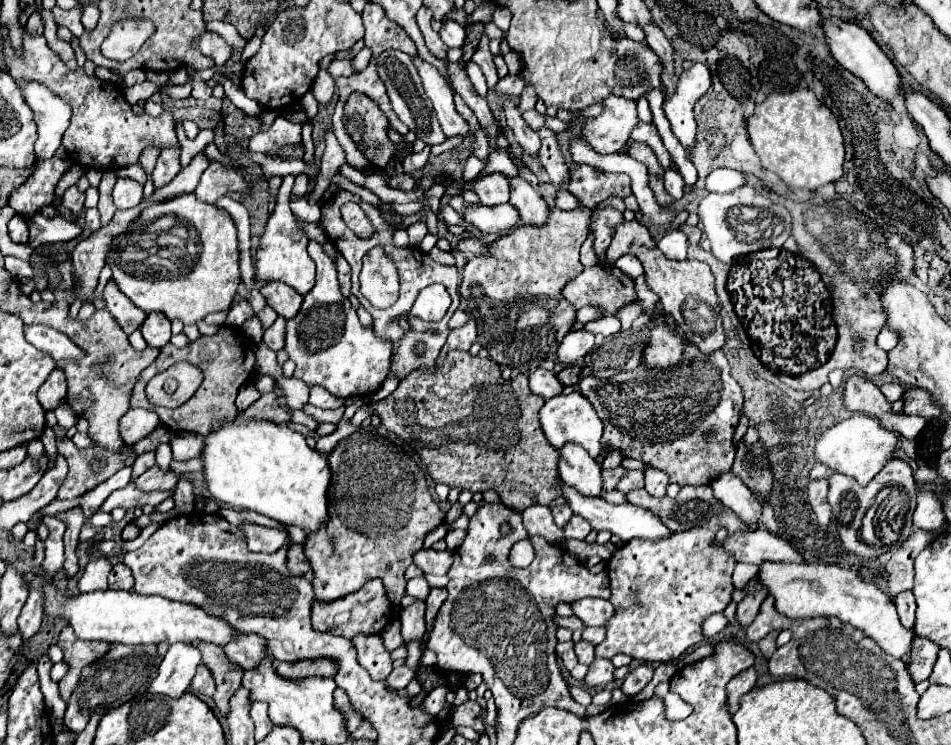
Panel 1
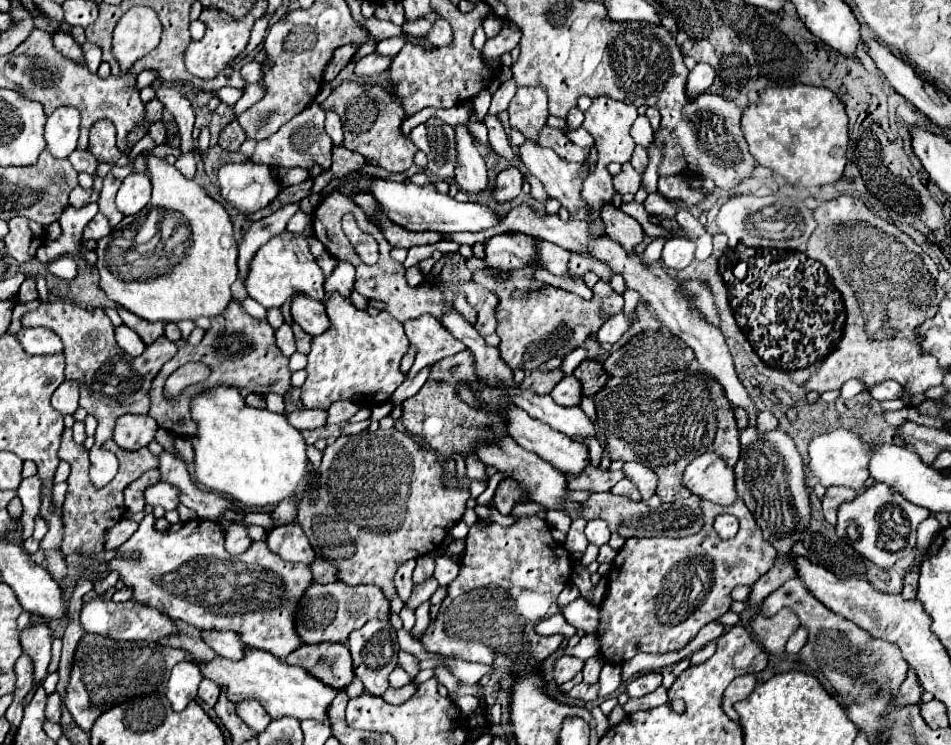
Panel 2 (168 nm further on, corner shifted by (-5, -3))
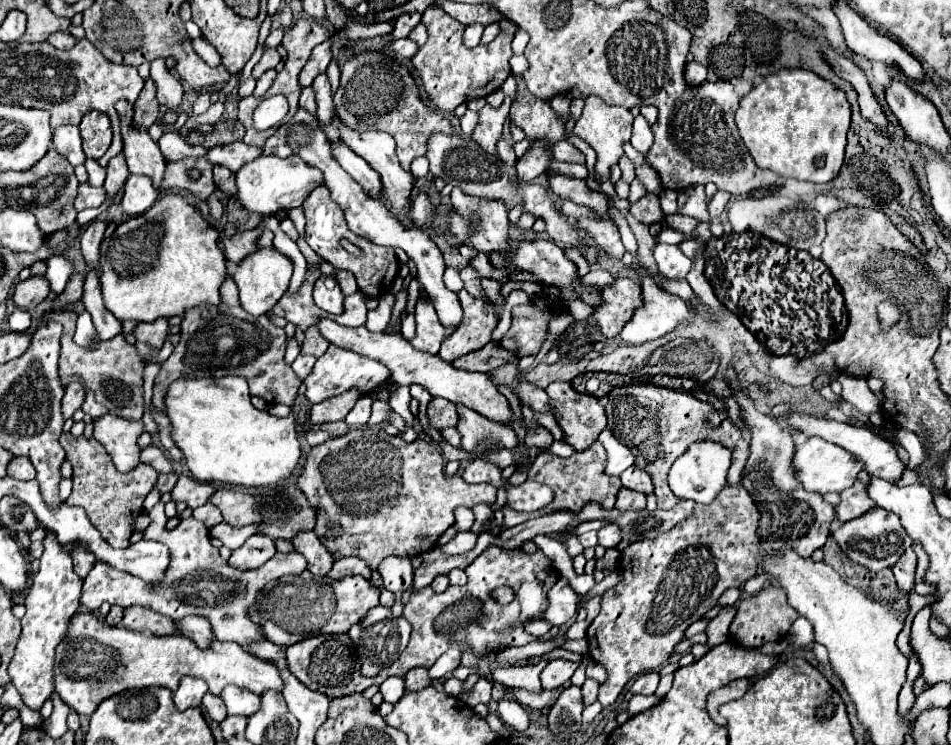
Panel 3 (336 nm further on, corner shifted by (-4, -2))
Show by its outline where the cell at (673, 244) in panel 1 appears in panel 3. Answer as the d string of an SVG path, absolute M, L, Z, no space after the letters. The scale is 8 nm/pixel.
M658 244L654 248L654 258L658 264L658 270L666 278L686 278L690 270L690 258L678 248L678 246L668 246L668 244Z

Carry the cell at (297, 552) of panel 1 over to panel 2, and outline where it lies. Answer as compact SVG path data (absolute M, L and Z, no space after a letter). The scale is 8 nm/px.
M319 557L311 563L311 571L313 571L313 579L317 583L333 583L339 579L339 575L335 575L335 565L331 565Z

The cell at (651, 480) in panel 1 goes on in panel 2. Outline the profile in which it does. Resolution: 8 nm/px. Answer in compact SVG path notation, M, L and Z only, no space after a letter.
M633 461L633 463L625 463L625 465L623 465L623 473L625 473L625 477L629 477L629 479L637 485L643 501L647 501L649 497L655 495L657 475L655 475L651 469L647 469L647 467L643 467L641 463L635 463L635 461Z

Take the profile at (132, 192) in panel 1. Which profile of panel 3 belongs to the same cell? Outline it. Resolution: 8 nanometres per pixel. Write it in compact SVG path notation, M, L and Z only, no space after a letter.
M130 174L124 184L124 196L122 196L122 208L126 214L144 214L152 202L154 202L154 186L146 176L134 176Z

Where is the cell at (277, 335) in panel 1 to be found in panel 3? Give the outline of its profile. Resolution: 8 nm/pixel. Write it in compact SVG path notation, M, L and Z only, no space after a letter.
M310 326L304 332L304 342L302 342L302 352L304 354L312 354L312 356L322 356L328 350L330 342L326 338L322 338L322 334L318 332L316 326Z

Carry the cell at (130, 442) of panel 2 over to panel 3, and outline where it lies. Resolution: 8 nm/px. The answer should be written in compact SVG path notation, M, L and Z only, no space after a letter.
M104 414L94 422L94 438L106 446L120 472L128 472L140 462L138 438L142 432L142 420L128 420L114 414Z

